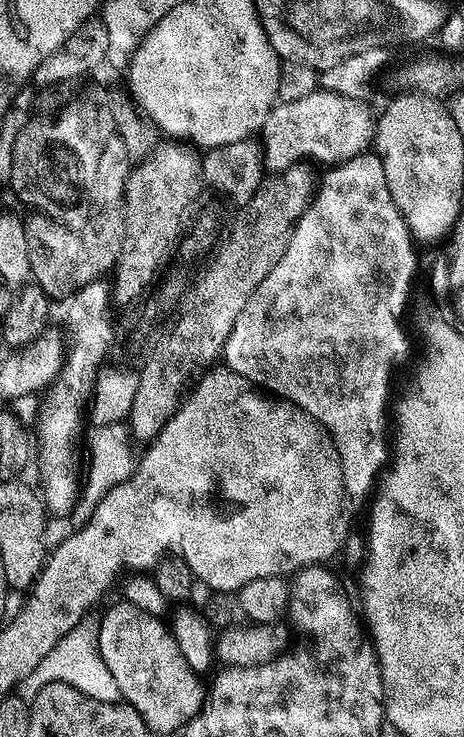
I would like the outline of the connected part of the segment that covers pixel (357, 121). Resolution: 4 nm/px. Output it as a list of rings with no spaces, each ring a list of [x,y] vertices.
[[[317,90],[306,94],[306,98],[298,98],[296,102],[277,102],[270,110],[262,129],[265,169],[272,174],[284,172],[291,164],[305,161],[308,158],[306,156],[321,160],[324,166],[335,166],[354,158],[360,152],[369,151],[376,135],[376,120],[374,112],[372,116],[371,110],[362,101],[355,96],[343,96],[340,92]]]

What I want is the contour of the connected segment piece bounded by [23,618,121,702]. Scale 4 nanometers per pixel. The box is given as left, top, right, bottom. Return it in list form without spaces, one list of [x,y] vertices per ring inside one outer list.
[[[85,618],[78,622],[68,634],[38,662],[38,666],[27,678],[24,679],[23,687],[39,690],[46,686],[52,680],[61,680],[70,686],[74,686],[82,694],[86,694],[95,700],[110,702],[111,700],[119,701],[121,699],[118,686],[114,682],[114,674],[106,670],[106,662],[102,662],[102,654],[98,650],[98,630],[99,623],[95,619]]]

